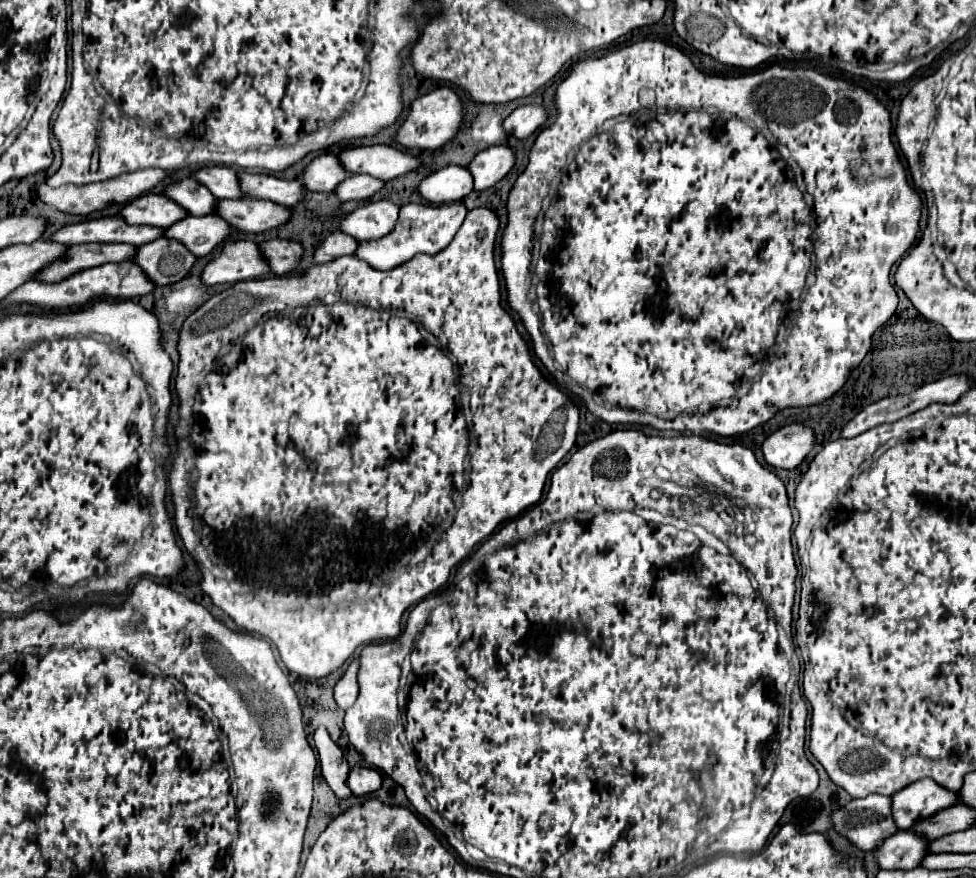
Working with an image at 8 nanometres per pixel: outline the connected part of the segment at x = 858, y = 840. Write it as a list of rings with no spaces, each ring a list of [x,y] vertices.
[[[883,795],[853,799],[833,813],[833,825],[863,851],[877,851],[887,837],[899,831],[891,813],[891,797]]]

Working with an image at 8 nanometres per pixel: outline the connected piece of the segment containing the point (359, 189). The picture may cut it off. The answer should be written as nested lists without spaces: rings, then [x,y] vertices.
[[[353,175],[335,191],[341,201],[367,201],[385,187],[385,181],[371,175]]]

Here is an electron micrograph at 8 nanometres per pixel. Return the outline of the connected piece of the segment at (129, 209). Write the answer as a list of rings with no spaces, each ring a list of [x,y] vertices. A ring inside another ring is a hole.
[[[147,193],[145,197],[139,197],[125,205],[121,215],[133,225],[155,225],[167,229],[185,219],[189,213],[169,197]]]

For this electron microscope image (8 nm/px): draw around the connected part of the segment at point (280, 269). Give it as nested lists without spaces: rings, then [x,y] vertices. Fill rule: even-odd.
[[[271,239],[261,243],[263,255],[271,265],[273,275],[283,277],[289,273],[297,273],[297,263],[303,257],[301,243],[287,241],[287,239]]]

